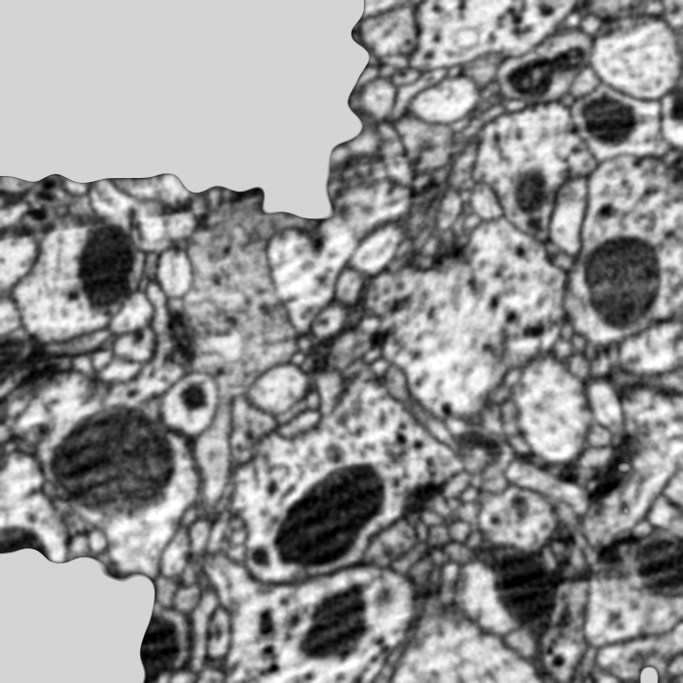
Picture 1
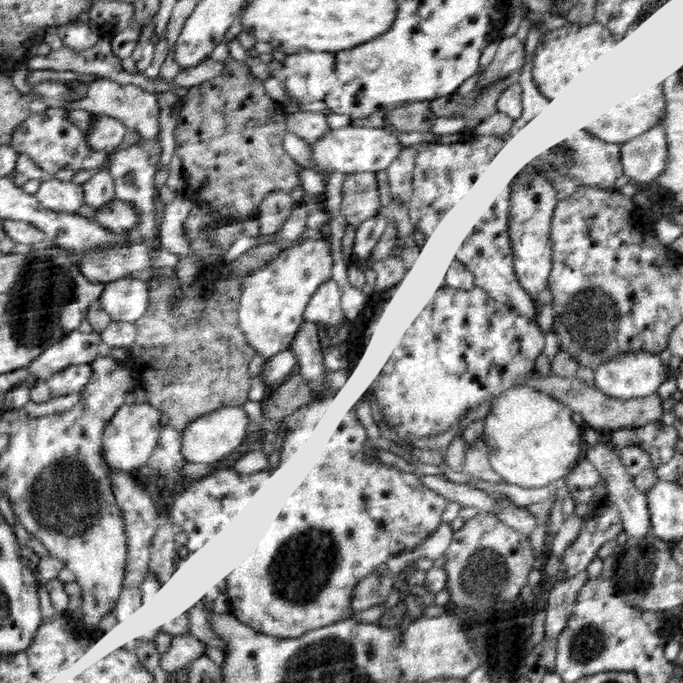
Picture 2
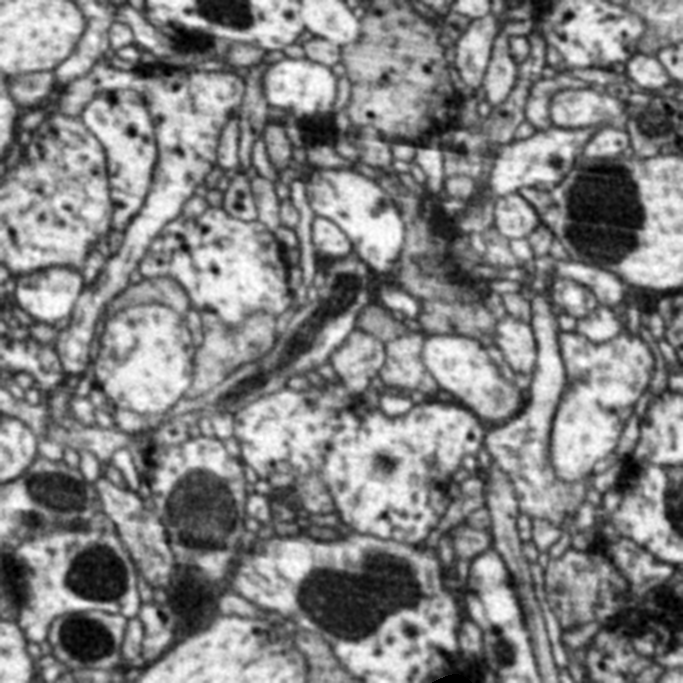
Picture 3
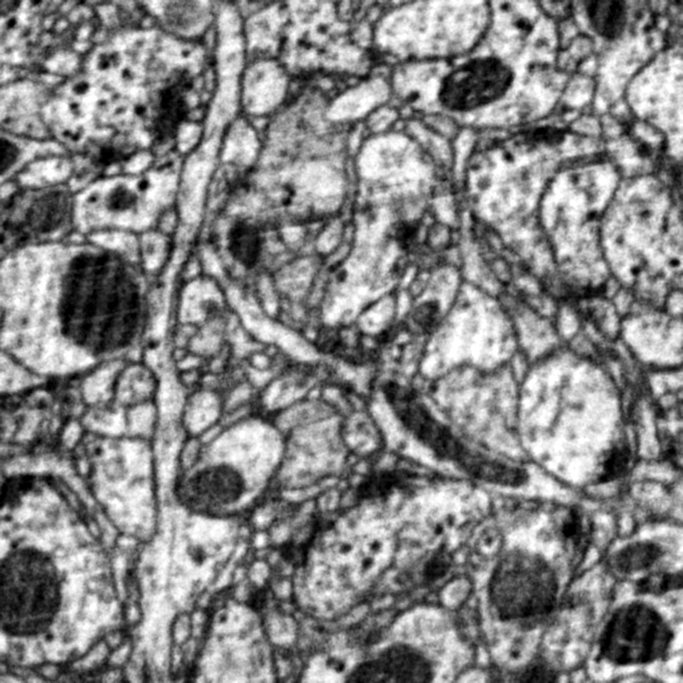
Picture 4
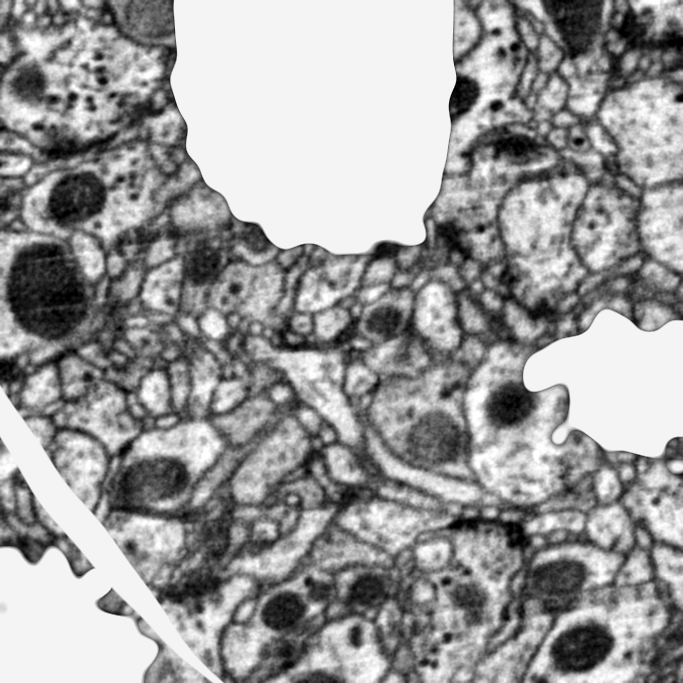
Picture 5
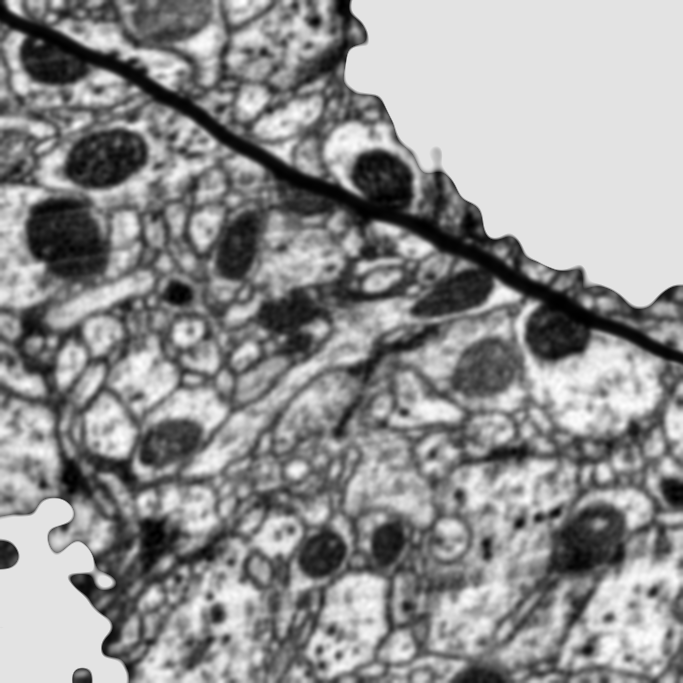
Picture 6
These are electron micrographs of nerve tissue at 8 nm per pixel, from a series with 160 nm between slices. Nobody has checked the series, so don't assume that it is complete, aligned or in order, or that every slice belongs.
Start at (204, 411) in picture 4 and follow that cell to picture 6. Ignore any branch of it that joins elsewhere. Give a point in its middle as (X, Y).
(185, 332)

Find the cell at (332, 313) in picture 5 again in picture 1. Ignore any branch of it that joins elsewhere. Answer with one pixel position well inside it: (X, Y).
(379, 247)

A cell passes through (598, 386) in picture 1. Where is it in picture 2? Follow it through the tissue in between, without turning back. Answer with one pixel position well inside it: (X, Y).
(632, 504)

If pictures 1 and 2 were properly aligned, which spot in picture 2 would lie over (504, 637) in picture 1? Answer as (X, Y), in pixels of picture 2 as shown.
(482, 677)

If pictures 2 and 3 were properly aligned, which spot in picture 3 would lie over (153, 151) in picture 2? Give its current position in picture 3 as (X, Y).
(481, 68)

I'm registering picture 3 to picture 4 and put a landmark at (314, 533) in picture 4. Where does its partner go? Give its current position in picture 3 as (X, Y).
(407, 454)

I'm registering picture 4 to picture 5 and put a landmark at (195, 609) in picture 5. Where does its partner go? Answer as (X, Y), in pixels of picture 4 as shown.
(258, 607)

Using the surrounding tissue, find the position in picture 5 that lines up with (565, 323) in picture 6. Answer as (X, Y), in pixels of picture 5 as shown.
(518, 400)

